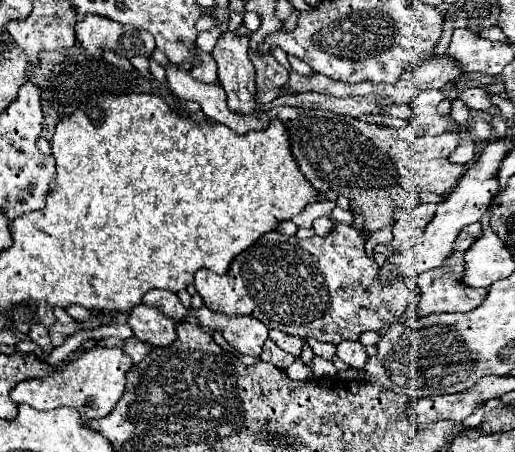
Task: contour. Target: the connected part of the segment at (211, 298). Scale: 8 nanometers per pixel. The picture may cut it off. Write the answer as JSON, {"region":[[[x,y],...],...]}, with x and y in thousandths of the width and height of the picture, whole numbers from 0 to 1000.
{"region":[[[689,478],[689,500],[670,500],[666,491],[658,491],[658,496],[650,500],[650,509],[647,509],[639,522],[627,522],[627,527],[608,522],[608,527],[596,527],[596,531],[581,531],[577,522],[557,522],[557,518],[546,518],[546,513],[530,509],[530,513],[518,513],[515,522],[507,522],[507,527],[503,527],[491,544],[483,544],[476,558],[468,558],[468,562],[452,575],[452,584],[449,584],[449,593],[445,593],[441,606],[425,611],[425,606],[417,606],[417,602],[406,602],[406,597],[390,593],[390,597],[379,602],[379,624],[375,624],[375,628],[379,628],[383,646],[390,650],[398,677],[406,677],[410,686],[421,686],[421,690],[433,690],[433,695],[445,695],[445,699],[452,699],[452,695],[483,695],[483,699],[503,704],[518,726],[538,726],[538,730],[546,730],[546,735],[557,735],[557,739],[581,743],[581,748],[616,748],[619,757],[643,757],[643,761],[658,761],[658,757],[670,757],[670,752],[697,752],[697,743],[701,743],[709,730],[728,730],[728,735],[736,735],[736,730],[759,721],[763,712],[771,712],[771,708],[783,699],[783,690],[790,686],[790,677],[794,677],[794,668],[798,668],[798,655],[804,653],[804,648],[798,648],[798,642],[786,633],[786,624],[767,624],[763,633],[732,633],[728,611],[732,611],[736,588],[732,588],[732,580],[728,580],[724,571],[717,571],[717,566],[709,562],[709,553],[705,553],[709,527],[701,522],[701,513],[705,513],[705,487],[701,487],[701,478]]]}

